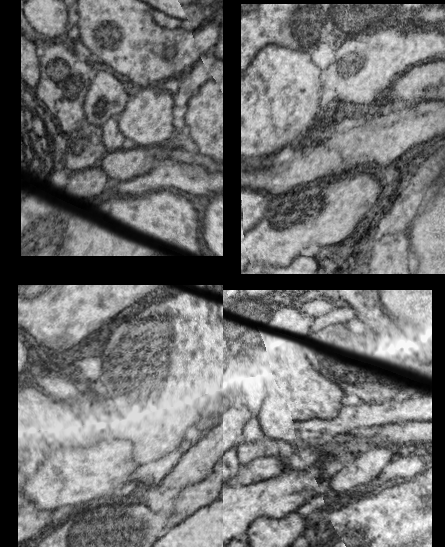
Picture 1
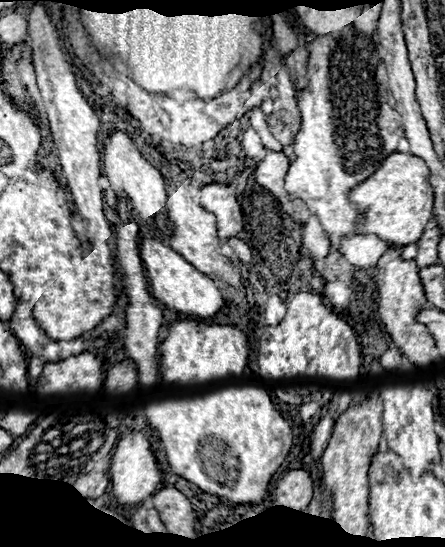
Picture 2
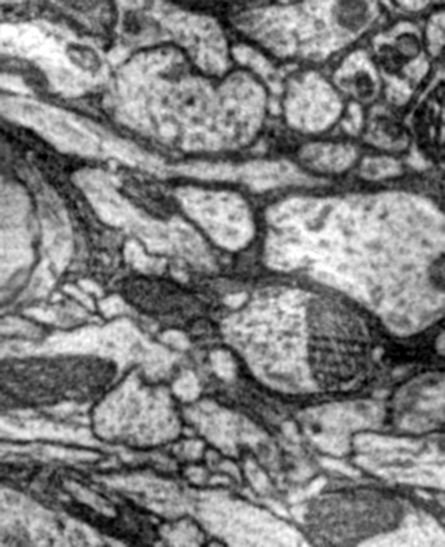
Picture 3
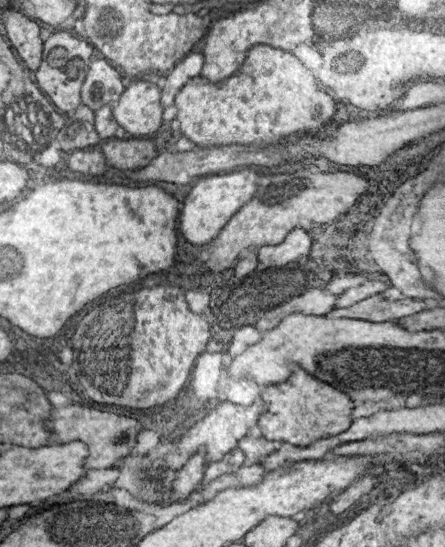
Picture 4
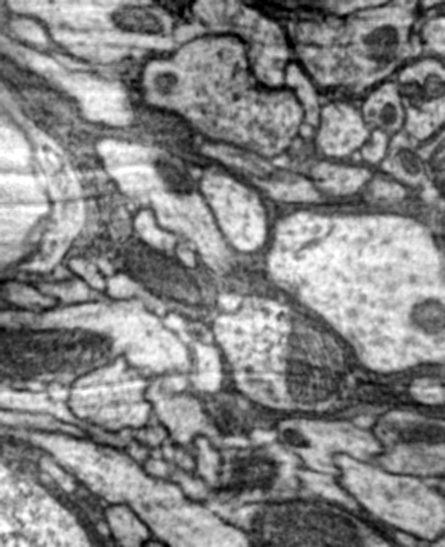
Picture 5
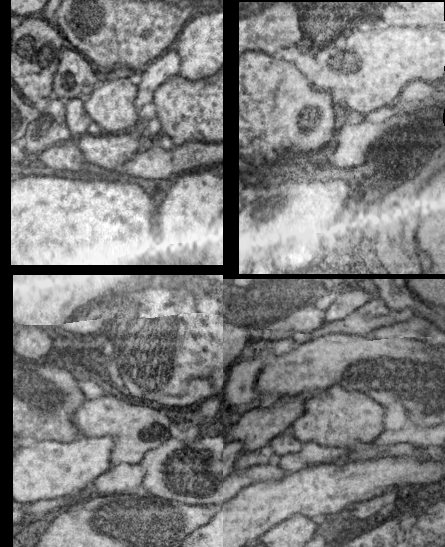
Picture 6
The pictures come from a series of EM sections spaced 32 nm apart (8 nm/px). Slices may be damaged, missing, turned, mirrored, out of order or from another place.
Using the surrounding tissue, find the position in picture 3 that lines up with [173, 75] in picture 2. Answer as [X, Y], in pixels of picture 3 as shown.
[17, 223]

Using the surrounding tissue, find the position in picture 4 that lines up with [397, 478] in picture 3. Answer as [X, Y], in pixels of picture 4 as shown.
[49, 492]

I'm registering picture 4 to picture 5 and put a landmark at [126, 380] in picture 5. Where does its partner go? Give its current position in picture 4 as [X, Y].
[289, 394]

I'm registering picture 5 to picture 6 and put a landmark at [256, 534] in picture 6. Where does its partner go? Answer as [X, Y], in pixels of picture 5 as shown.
[158, 533]

